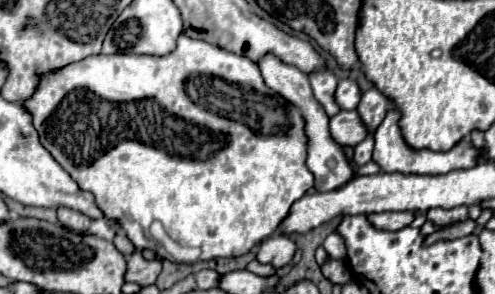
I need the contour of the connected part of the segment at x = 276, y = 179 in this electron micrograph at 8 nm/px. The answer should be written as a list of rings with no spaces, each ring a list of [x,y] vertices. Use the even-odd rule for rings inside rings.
[[[186,35],[178,37],[176,49],[162,57],[152,55],[132,55],[132,53],[114,53],[114,55],[94,55],[74,65],[66,65],[66,69],[58,69],[58,73],[42,73],[38,77],[38,89],[22,101],[22,107],[32,115],[34,129],[40,135],[40,143],[50,151],[50,155],[72,175],[72,179],[80,185],[80,189],[94,193],[98,207],[106,217],[116,219],[120,227],[126,231],[136,249],[152,249],[150,225],[160,221],[164,231],[172,241],[182,247],[200,247],[200,259],[218,259],[218,257],[238,257],[248,253],[256,243],[270,237],[280,221],[288,215],[288,209],[294,201],[298,201],[312,185],[314,177],[306,167],[306,135],[304,135],[304,119],[300,111],[286,103],[278,93],[274,93],[262,79],[260,69],[248,57],[234,55],[206,41],[190,39]]]

